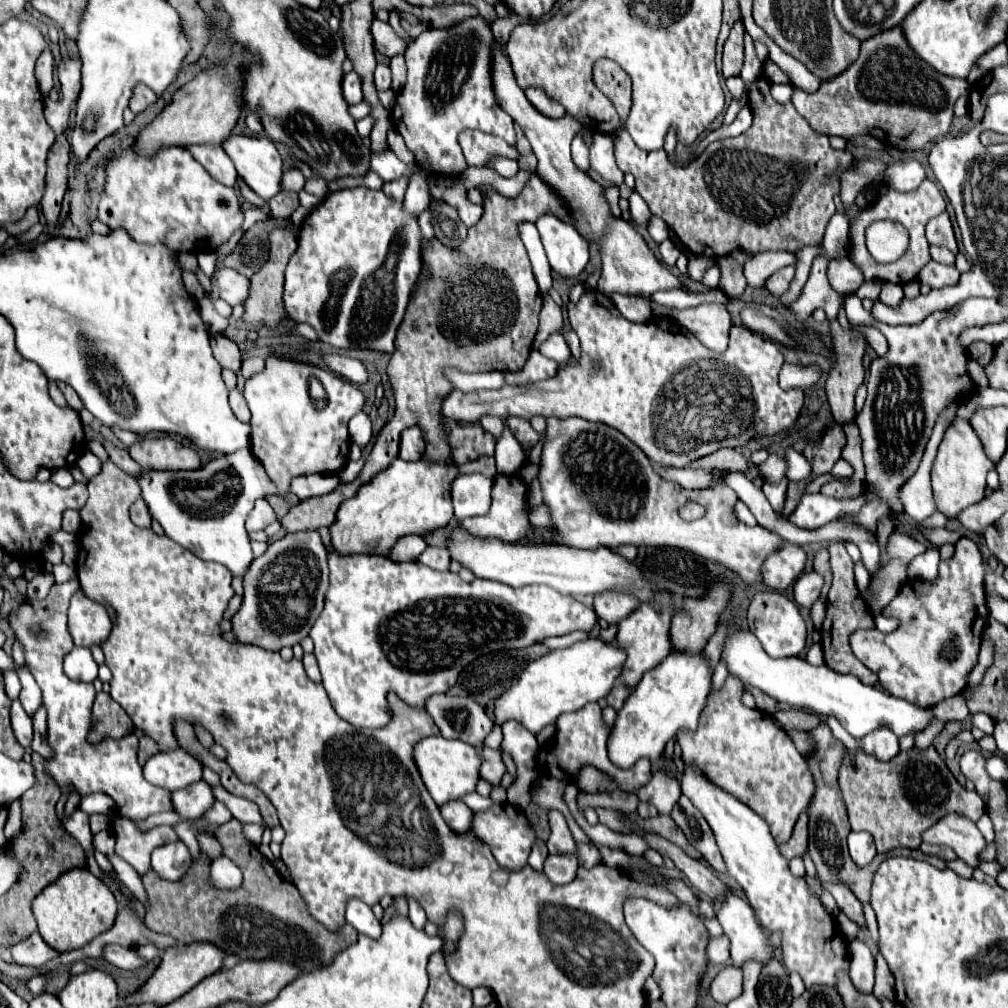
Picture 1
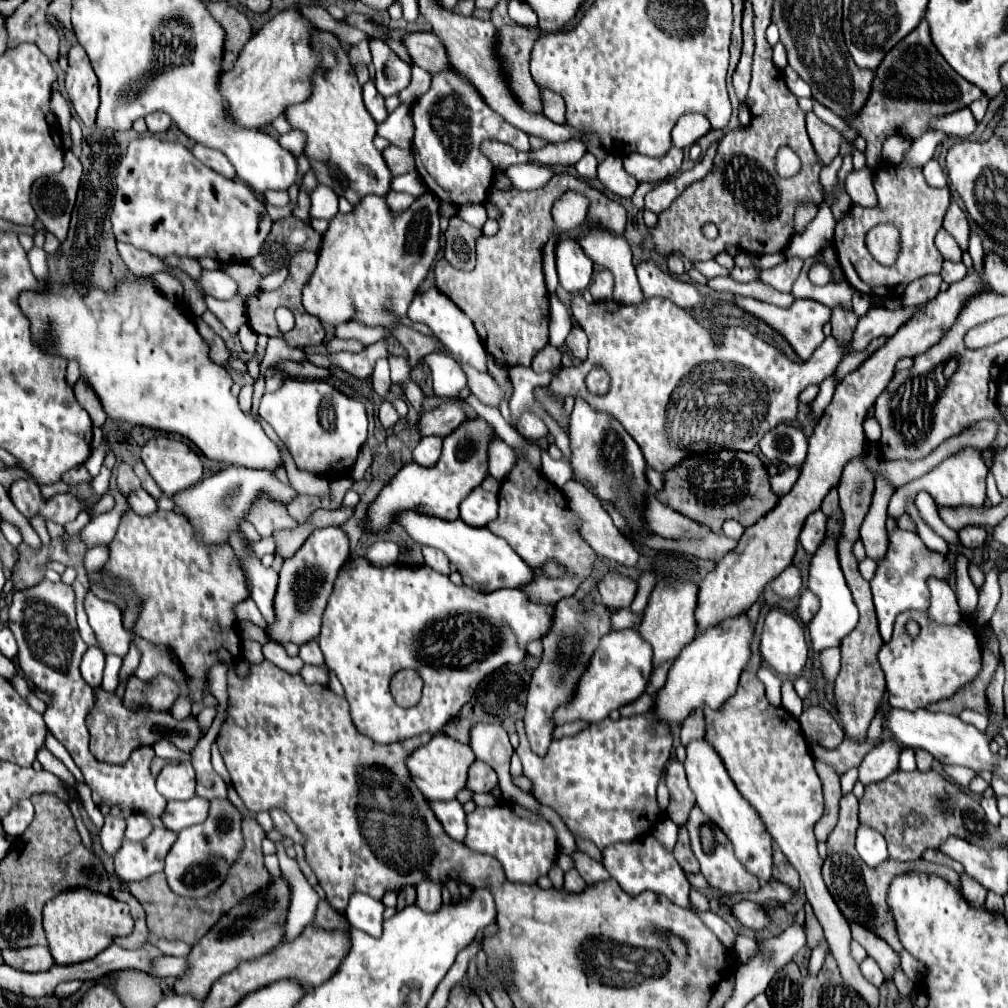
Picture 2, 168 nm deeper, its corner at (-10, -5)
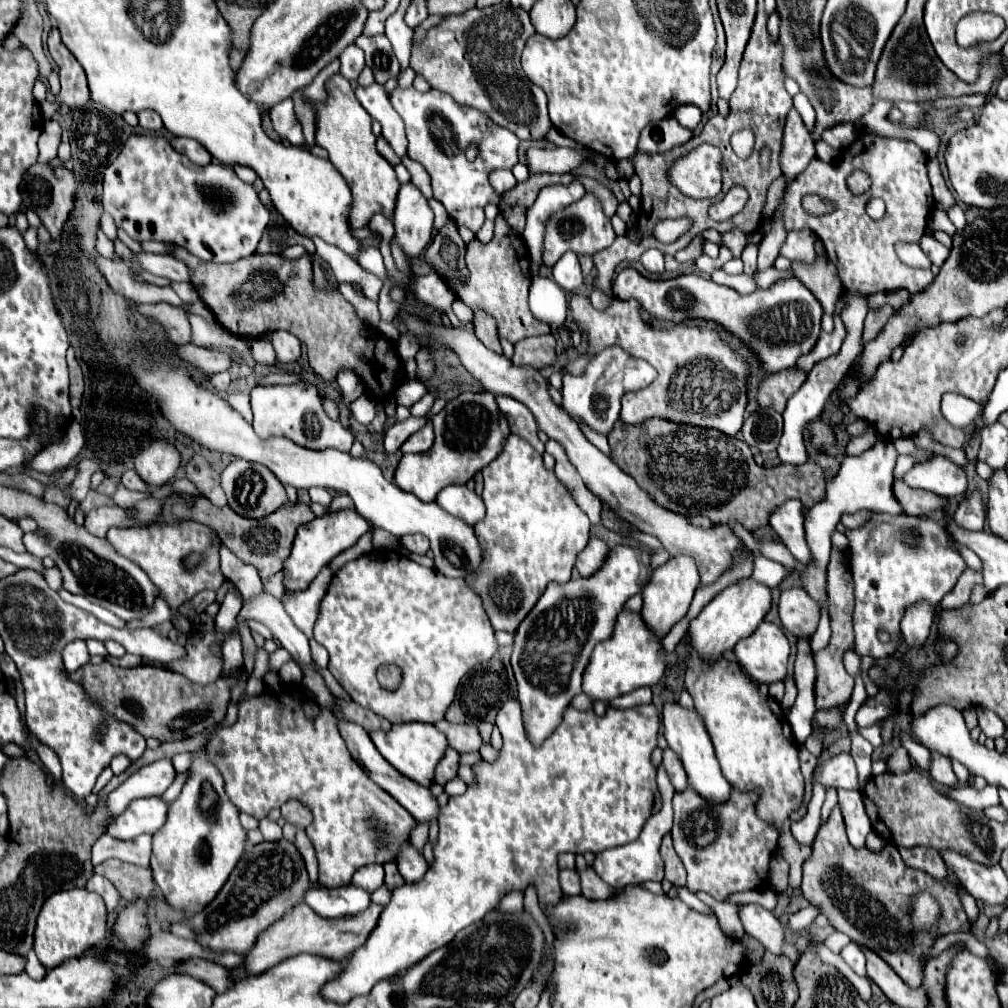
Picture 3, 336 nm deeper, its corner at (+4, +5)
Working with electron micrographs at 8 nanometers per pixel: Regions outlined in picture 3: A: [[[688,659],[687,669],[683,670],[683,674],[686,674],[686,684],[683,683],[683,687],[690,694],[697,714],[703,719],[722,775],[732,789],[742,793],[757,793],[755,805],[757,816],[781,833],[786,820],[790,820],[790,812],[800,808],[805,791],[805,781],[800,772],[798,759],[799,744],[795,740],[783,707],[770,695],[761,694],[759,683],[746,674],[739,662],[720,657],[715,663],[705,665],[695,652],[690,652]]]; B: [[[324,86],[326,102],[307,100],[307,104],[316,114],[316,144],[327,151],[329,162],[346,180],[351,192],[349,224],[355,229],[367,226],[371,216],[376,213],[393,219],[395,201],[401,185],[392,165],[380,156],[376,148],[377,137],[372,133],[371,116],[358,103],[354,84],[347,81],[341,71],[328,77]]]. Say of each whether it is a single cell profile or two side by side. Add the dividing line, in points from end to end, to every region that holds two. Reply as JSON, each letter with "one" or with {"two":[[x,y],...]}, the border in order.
{"A":"one","B":"one"}

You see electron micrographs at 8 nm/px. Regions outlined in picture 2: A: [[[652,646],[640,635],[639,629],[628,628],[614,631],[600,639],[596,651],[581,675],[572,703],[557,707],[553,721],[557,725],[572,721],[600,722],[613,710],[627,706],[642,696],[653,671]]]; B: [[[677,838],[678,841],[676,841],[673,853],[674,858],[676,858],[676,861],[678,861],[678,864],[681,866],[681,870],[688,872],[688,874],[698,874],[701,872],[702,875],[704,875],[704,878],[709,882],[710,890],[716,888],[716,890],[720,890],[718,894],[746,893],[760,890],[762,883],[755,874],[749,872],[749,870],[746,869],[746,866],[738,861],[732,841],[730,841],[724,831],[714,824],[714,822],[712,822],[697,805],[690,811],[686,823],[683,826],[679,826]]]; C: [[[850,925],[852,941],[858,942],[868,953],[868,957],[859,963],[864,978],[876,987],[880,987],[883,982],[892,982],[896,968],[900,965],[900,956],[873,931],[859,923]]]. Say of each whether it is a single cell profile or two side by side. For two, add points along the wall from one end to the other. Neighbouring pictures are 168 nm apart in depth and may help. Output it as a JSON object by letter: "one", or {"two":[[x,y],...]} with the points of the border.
{"A":"one","B":{"two":[[682,826],[687,831],[691,852],[699,865],[699,871]]},"C":{"two":[[868,957],[870,956],[879,967],[885,981]]}}

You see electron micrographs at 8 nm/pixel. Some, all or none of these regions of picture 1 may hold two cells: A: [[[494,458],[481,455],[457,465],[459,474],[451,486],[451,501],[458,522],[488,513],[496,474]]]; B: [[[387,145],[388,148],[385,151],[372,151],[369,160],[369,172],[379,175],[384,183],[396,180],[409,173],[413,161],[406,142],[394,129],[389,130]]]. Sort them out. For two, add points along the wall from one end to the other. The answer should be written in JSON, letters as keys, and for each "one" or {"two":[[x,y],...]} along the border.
{"A":{"two":[[459,474],[477,471],[493,478]]},"B":{"two":[[388,148],[398,157],[411,164]]}}

